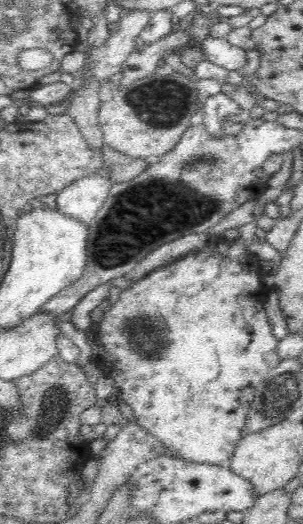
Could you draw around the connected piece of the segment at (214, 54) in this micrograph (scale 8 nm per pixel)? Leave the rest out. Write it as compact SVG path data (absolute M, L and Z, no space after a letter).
M203 33L196 39L194 45L201 45L203 54L205 54L209 62L213 62L215 65L229 71L241 71L247 63L246 51L231 46L226 37L215 39L215 37L208 37Z

